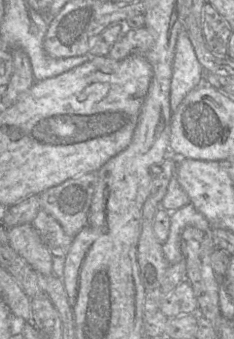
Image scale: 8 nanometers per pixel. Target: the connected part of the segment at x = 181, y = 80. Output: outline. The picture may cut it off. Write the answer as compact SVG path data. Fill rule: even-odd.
M182 29L177 37L170 85L170 110L175 112L184 97L203 84L205 70L199 63L187 33Z

